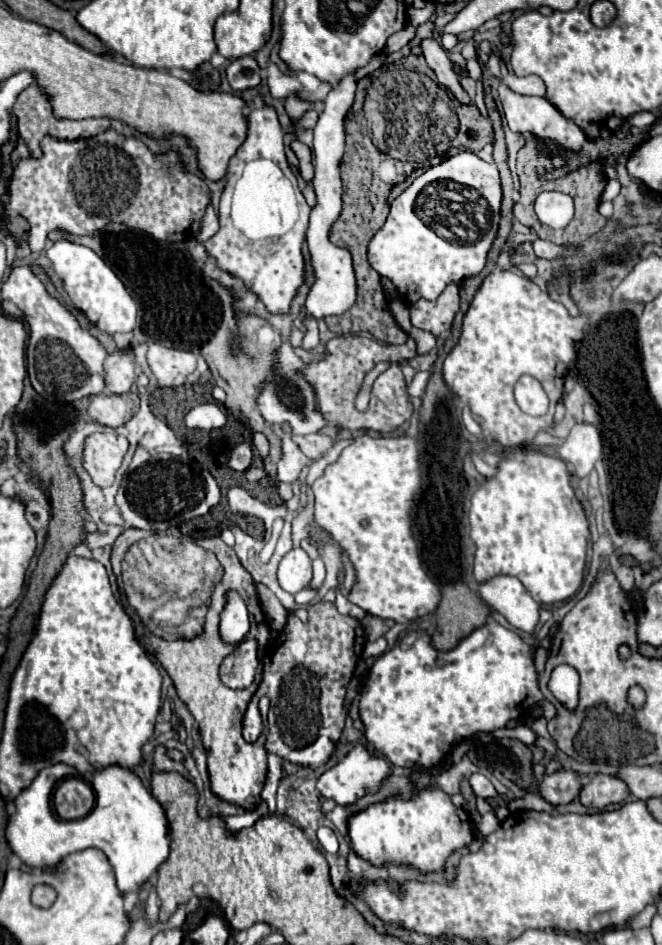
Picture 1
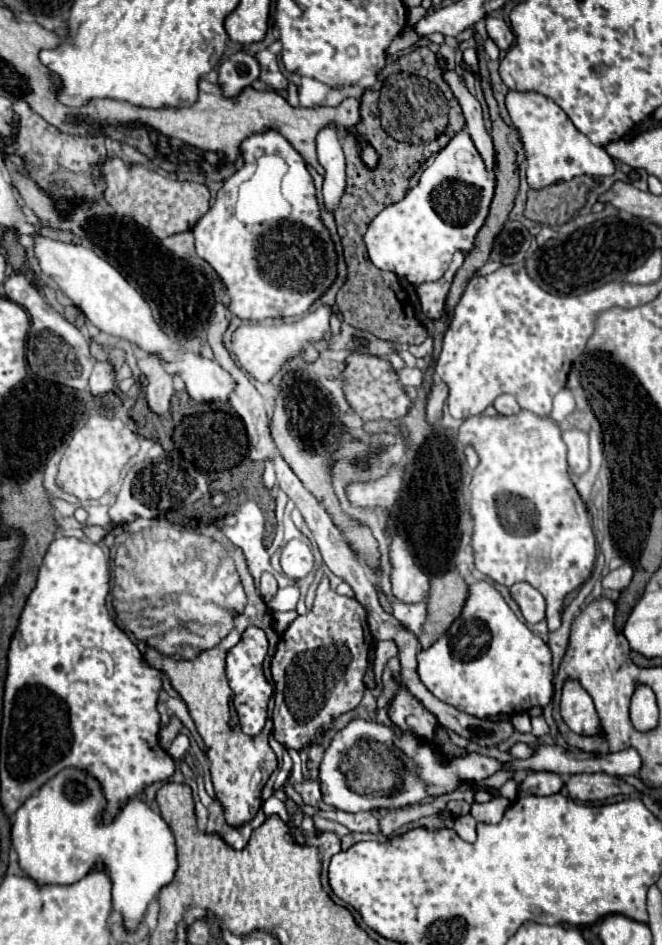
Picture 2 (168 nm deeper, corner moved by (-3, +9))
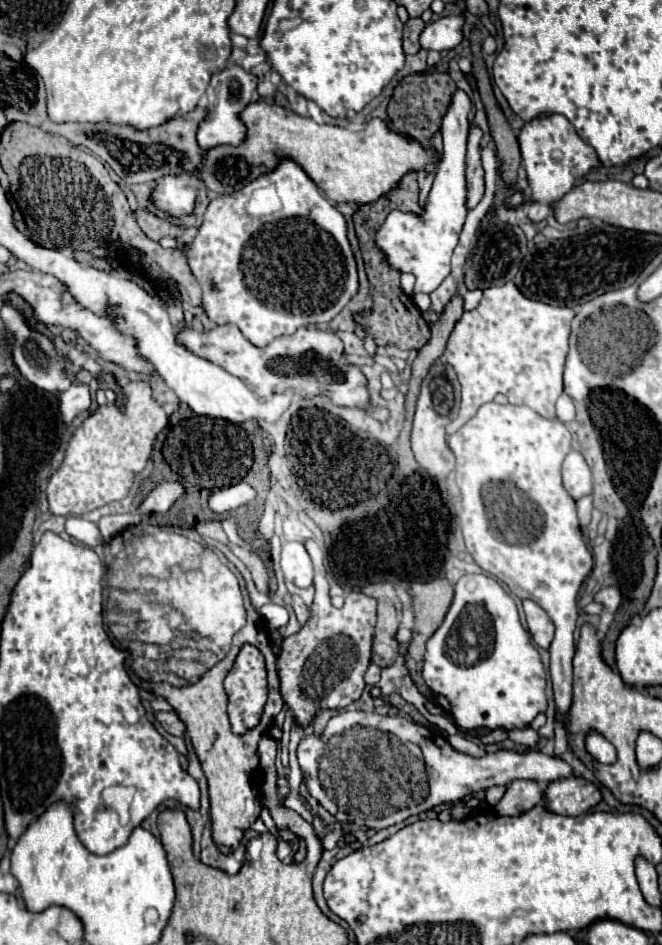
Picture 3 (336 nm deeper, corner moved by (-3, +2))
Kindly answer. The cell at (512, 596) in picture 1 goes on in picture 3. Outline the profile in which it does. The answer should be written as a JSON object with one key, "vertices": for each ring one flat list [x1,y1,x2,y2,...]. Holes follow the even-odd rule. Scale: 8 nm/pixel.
{"vertices":[[523,600,523,610,525,610,525,616,527,616,527,626,529,626,531,638,535,640,535,644,539,648,547,650,551,640,553,640,553,634,555,634,555,626,553,626,551,618,533,600]]}

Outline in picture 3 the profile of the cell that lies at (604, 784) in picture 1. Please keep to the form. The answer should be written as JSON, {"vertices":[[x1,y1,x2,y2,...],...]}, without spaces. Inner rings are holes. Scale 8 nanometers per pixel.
{"vertices":[[561,778,551,782,543,794,547,810,563,816,581,816,597,802,601,802,601,792,597,786,585,778]]}

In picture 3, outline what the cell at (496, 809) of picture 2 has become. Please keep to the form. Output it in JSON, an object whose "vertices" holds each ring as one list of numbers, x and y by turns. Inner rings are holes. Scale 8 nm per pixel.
{"vertices":[[515,780,507,786,497,812,503,816,519,816,543,800,543,788,533,780]]}

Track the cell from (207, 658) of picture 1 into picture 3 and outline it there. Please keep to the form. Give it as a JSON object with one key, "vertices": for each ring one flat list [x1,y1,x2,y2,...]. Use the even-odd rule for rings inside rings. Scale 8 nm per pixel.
{"vertices":[[227,564,239,578,239,584,243,588,243,600,245,600,245,610,247,610,247,624,243,626,243,630,239,630,233,638,233,646,229,650,229,654,215,664,209,672,203,674,203,678,191,686,183,686,183,688,173,688,165,682,159,684,149,684,149,690,161,698,165,698,173,710,177,712,177,716,181,718,181,722,187,728,187,734,191,738,191,744,195,748,195,754,201,762,203,774,207,778,209,784,209,800,211,800,211,826,213,826,213,842,217,844,217,848,223,854,231,854,231,850,235,850,241,844,241,838,245,834,245,830,259,818,261,812,261,802,257,798,257,790,251,784,251,776,259,772,259,756,257,756,257,744,245,744,243,736,237,736,231,732,229,726,229,718,227,718,227,694,223,688,223,680,227,676,227,672,233,666,235,656,239,654,243,644,253,644,255,648,261,650,261,654,267,660,267,670,269,670,269,678,277,678,275,670,275,654,269,646,269,636,267,636,267,628,263,618,255,612,255,608,249,604,249,594,245,590,245,580,241,578,239,570,233,564]]}

